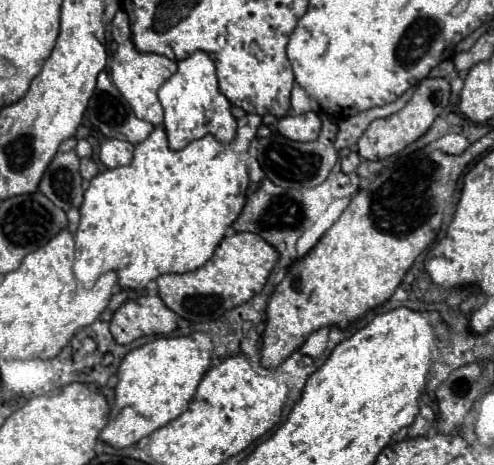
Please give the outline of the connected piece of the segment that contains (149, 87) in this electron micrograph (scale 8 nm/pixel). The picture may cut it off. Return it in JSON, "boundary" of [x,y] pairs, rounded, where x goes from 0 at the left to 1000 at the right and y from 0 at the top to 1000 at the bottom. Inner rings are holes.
{"boundary":[[[239,22],[231,43],[227,43],[227,82],[231,90],[239,95],[231,120],[227,120],[227,133],[223,133],[223,163],[227,163],[227,176],[231,185],[243,194],[243,202],[259,215],[263,232],[271,237],[271,245],[283,254],[283,258],[296,258],[312,271],[328,267],[328,228],[320,219],[320,189],[356,155],[356,133],[328,120],[328,116],[287,116],[271,103],[271,90],[267,90],[267,69],[263,69],[263,43],[259,43],[259,30],[251,22]]]}

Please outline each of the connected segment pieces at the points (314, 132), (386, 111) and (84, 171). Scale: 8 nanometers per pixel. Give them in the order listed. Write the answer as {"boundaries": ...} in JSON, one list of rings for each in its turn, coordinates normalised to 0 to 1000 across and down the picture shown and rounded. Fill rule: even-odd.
{"boundaries":[[[[619,241],[619,245],[583,245],[563,258],[563,284],[579,292],[583,301],[607,301],[607,305],[628,305],[640,301],[648,288],[648,254],[640,241]]],[[[830,189],[814,211],[806,211],[794,224],[781,224],[781,228],[769,228],[769,232],[749,232],[749,237],[725,241],[721,249],[688,258],[684,262],[684,288],[680,288],[680,323],[721,318],[721,305],[737,288],[737,280],[745,275],[745,267],[753,258],[761,258],[761,254],[781,254],[781,249],[798,245],[802,237],[810,237],[822,224],[822,215],[830,211],[834,198],[838,198],[838,189]]],[[[166,340],[162,348],[162,374],[170,387],[186,387],[198,374],[198,357],[182,340]]]]}

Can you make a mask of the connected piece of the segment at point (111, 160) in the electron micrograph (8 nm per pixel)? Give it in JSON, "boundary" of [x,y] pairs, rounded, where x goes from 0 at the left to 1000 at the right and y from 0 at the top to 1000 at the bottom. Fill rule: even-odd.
{"boundary":[[[215,301],[202,318],[202,348],[215,361],[235,361],[235,357],[255,357],[267,344],[267,323],[271,314],[255,301]]]}

